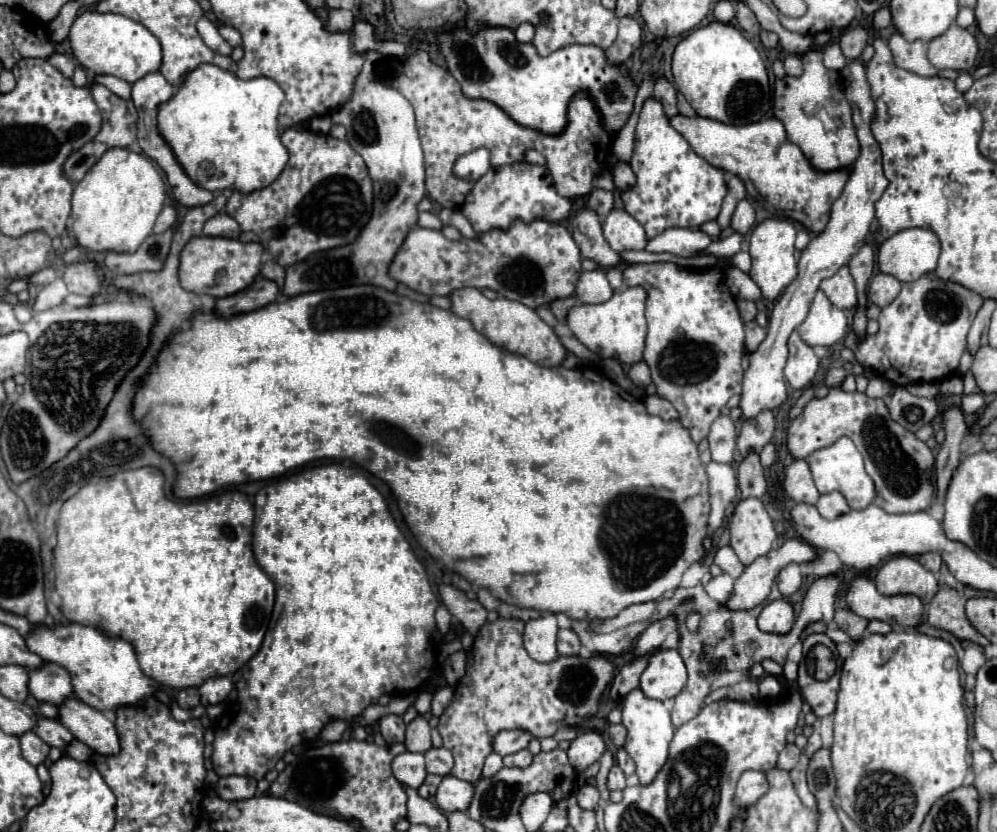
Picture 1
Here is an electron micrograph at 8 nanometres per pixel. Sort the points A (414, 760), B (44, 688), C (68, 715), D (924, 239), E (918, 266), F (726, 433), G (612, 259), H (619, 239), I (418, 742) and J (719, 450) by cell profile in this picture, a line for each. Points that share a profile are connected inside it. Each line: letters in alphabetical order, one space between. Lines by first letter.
A
B
C
D E
F J
G
H
I

